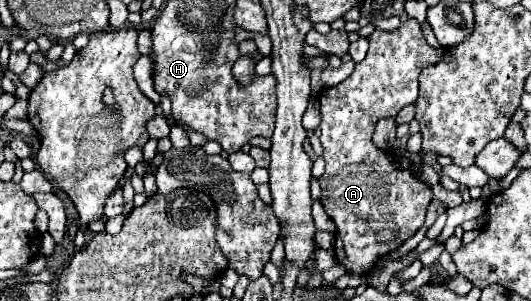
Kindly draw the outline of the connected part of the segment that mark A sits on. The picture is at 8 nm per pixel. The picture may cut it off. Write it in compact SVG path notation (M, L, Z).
M407 18L407 22L403 22L397 30L391 30L391 32L375 30L369 36L369 52L367 52L365 60L355 66L355 72L341 84L325 88L321 92L321 98L319 98L321 124L315 130L315 134L319 136L321 144L323 144L323 158L327 162L325 174L319 178L321 204L327 212L327 216L337 226L333 250L335 250L337 262L343 264L347 272L353 272L359 276L369 274L379 256L389 254L391 250L401 246L409 236L413 236L421 228L421 224L425 220L427 206L433 200L431 188L421 178L417 178L411 170L399 168L393 154L377 148L373 144L371 136L375 130L375 122L379 118L397 116L405 104L417 100L417 90L419 90L417 78L419 78L421 70L439 62L439 58L443 54L445 54L443 48L435 50L425 42L419 22L415 18Z

